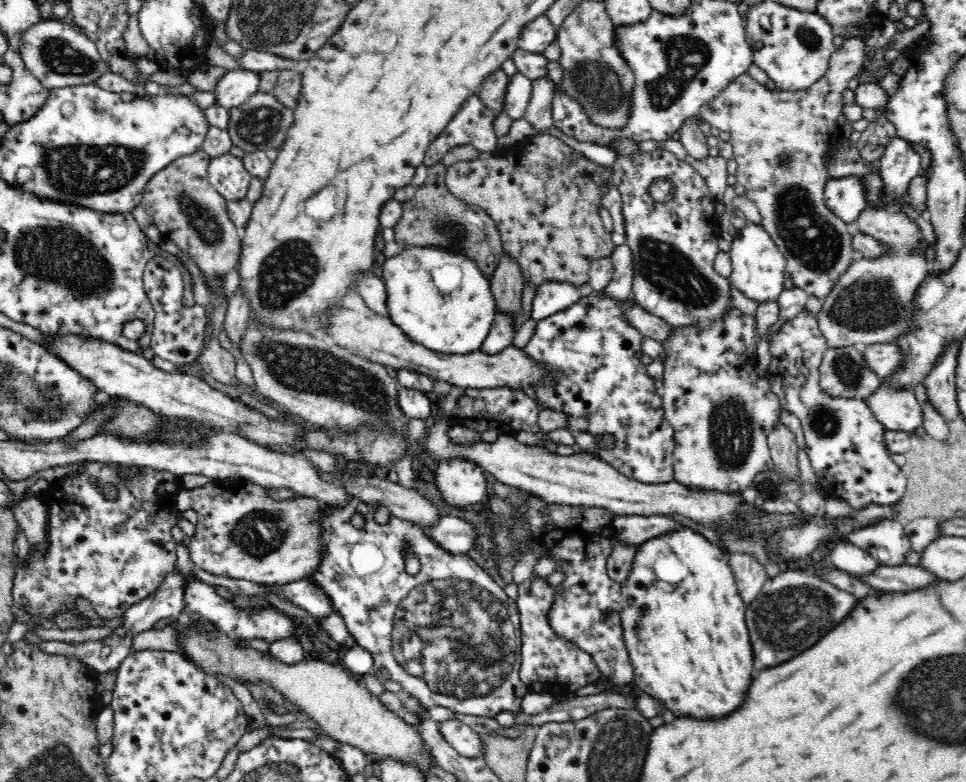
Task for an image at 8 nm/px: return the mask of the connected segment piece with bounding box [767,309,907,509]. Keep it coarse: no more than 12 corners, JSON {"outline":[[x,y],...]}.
{"outline":[[802,309],[767,376],[827,496],[898,505],[906,475],[864,399],[829,394]]}

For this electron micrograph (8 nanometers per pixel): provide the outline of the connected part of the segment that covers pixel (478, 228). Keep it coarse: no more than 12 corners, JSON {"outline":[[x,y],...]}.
{"outline":[[458,146],[428,167],[394,226],[407,249],[442,245],[491,278],[504,253],[496,221],[445,185],[449,165],[487,152]]}

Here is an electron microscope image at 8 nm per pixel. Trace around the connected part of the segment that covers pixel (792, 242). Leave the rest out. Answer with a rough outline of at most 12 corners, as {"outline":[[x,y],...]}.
{"outline":[[844,40],[796,92],[748,73],[704,105],[794,286],[825,298],[857,257],[828,207]]}

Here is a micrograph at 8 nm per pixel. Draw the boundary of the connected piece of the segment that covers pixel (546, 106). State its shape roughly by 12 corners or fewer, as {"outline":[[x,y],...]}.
{"outline":[[548,77],[532,82],[523,117],[540,135],[550,132],[553,86]]}

